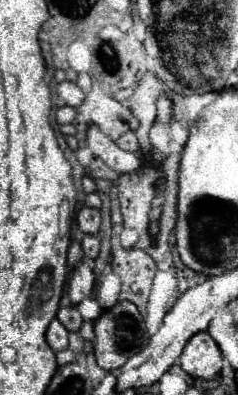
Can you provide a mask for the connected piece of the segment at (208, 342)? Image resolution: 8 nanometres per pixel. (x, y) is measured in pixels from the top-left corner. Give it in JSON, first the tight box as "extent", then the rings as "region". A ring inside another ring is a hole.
{"extent":[180,331,222,377],"region":[[[208,331],[192,335],[180,355],[180,367],[192,377],[214,377],[222,367],[220,345]]]}

